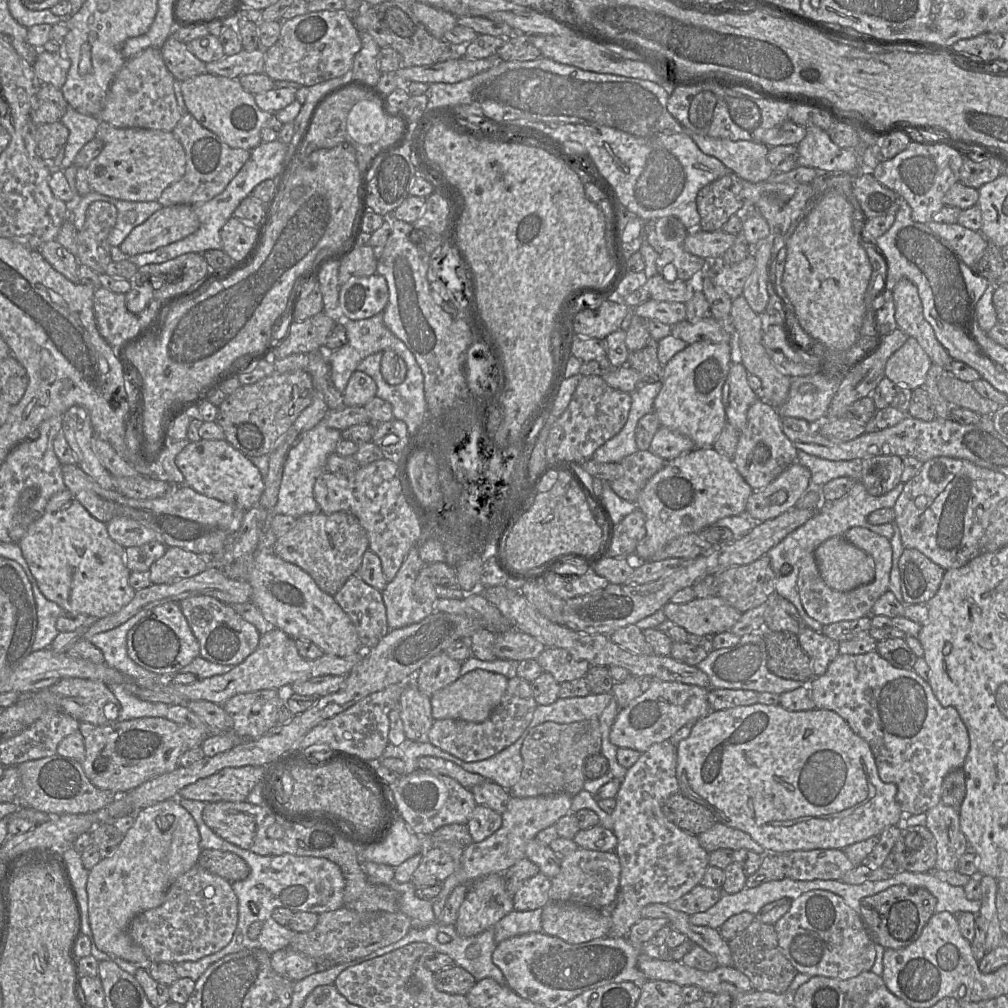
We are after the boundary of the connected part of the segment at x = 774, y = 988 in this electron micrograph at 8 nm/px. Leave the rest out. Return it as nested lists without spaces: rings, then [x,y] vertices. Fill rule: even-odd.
[[[755,919],[740,934],[728,941],[733,966],[747,976],[754,990],[785,993],[798,971],[782,953],[774,926]]]

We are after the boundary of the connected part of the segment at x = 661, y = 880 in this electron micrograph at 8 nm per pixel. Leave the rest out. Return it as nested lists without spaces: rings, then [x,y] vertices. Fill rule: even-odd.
[[[664,740],[651,745],[637,762],[627,769],[615,796],[616,806],[610,814],[613,819],[612,832],[617,838],[615,853],[619,858],[621,873],[618,894],[609,909],[609,936],[626,937],[631,927],[641,919],[642,909],[649,904],[668,904],[681,898],[700,884],[708,864],[709,853],[700,846],[697,836],[689,834],[670,822],[662,812],[662,804],[671,795],[680,791],[676,778],[677,749]]]

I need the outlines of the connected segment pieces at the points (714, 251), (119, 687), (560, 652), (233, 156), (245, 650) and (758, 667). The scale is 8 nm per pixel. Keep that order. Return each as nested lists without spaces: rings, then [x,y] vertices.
[[[696,229],[689,231],[684,248],[687,252],[702,257],[707,261],[719,261],[721,255],[738,239],[738,236],[723,230],[704,231]]]
[[[123,684],[110,685],[109,687],[121,706],[118,722],[144,717],[166,716],[169,705],[140,700],[127,691]]]
[[[546,647],[536,660],[559,684],[584,678],[591,666],[563,648]]]
[[[190,113],[181,116],[172,133],[185,151],[186,171],[178,181],[163,190],[157,199],[161,206],[189,205],[211,200],[226,188],[250,156],[248,150],[228,146]]]
[[[199,595],[181,600],[179,606],[199,642],[199,655],[205,660],[220,665],[236,666],[257,648],[261,634],[230,605],[211,596]]]
[[[763,631],[744,635],[733,646],[709,650],[707,657],[696,666],[708,676],[710,688],[743,689],[780,695],[808,685],[800,681],[778,677],[768,670]]]

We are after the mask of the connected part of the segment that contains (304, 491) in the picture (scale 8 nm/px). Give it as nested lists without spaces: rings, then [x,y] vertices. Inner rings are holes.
[[[318,423],[304,435],[296,446],[289,450],[274,514],[290,515],[299,518],[304,514],[320,511],[319,505],[314,499],[314,483],[326,471],[326,460],[330,454],[335,452],[337,444],[342,439],[341,432],[327,427],[324,423]]]

